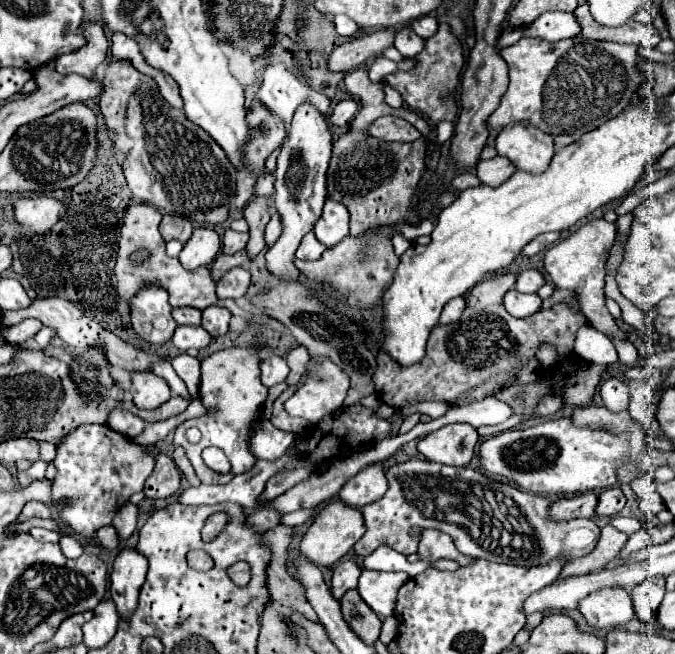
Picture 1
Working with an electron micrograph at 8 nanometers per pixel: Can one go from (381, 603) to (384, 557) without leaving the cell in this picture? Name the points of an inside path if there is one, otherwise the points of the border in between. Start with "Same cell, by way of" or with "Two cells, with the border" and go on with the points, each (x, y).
Two cells, with the border (363, 567), (369, 570), (407, 572), (410, 578)

